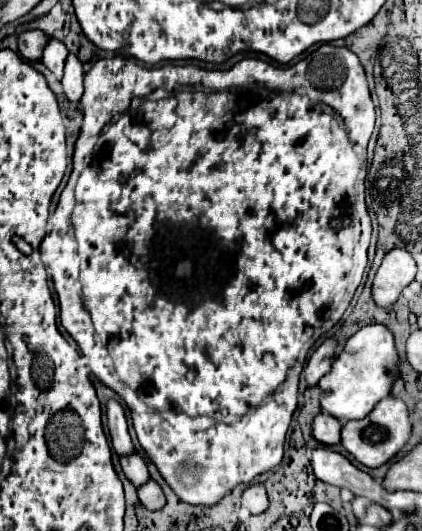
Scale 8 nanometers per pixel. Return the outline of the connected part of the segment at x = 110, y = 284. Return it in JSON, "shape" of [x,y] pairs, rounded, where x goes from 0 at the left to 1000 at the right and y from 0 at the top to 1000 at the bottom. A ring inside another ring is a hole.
{"shape":[[[763,83],[763,87],[758,87],[758,90],[749,90],[749,94],[744,94],[744,98],[735,98],[735,102],[730,102],[730,105],[725,105],[725,109],[716,109],[716,113],[711,113],[711,117],[706,117],[706,121],[697,121],[697,124],[682,124],[682,128],[654,128],[654,124],[645,124],[645,121],[635,121],[635,117],[626,117],[626,113],[616,113],[616,109],[578,109],[578,113],[569,113],[569,117],[564,117],[564,121],[555,121],[555,124],[550,124],[550,128],[545,128],[545,132],[483,132],[483,128],[464,128],[464,124],[455,124],[455,121],[450,121],[450,122],[441,122],[441,124],[410,124],[410,122],[405,122],[405,121],[396,121],[396,122],[389,122],[389,124],[384,124],[384,126],[379,126],[379,128],[360,128],[360,130],[348,130],[348,128],[344,128],[344,126],[336,126],[336,124],[329,124],[329,122],[327,122],[327,121],[322,121],[322,117],[318,117],[318,111],[313,111],[313,109],[308,109],[308,111],[306,111],[306,109],[299,109],[299,105],[265,105],[265,109],[242,109],[242,113],[232,113],[232,117],[227,117],[227,121],[223,121],[223,124],[218,124],[218,128],[213,128],[213,132],[209,132],[209,136],[204,136],[204,143],[199,143],[199,177],[194,177],[194,188],[190,188],[190,192],[185,192],[185,203],[190,203],[190,211],[194,211],[194,241],[190,241],[190,252],[185,252],[185,264],[180,264],[180,269],[178,269],[178,275],[175,275],[175,288],[173,288],[173,296],[171,296],[171,305],[173,305],[173,320],[171,320],[171,324],[168,324],[168,328],[166,328],[166,333],[164,333],[164,339],[161,339],[161,343],[159,343],[159,348],[156,348],[156,352],[154,352],[154,354],[152,354],[152,358],[149,358],[149,362],[147,362],[147,363],[145,363],[145,369],[142,369],[142,375],[140,375],[140,380],[137,380],[137,384],[135,384],[135,388],[133,388],[133,394],[130,394],[130,397],[128,397],[128,399],[126,399],[126,401],[121,401],[121,403],[118,403],[118,405],[116,405],[116,409],[114,409],[114,426],[111,426],[111,427],[114,427],[114,435],[111,435],[111,441],[109,441],[109,444],[107,444],[107,446],[104,446],[104,450],[102,450],[102,454],[100,454],[100,456],[97,456],[97,460],[95,460],[95,467],[92,467],[92,475],[95,475],[95,482],[97,482],[97,488],[100,488],[100,492],[102,492],[102,495],[104,495],[104,508],[109,508],[109,524],[114,524],[114,525],[116,525],[116,524],[123,524],[123,527],[126,527],[126,533],[128,533],[128,542],[130,542],[130,548],[133,548],[133,554],[135,554],[135,557],[137,557],[137,574],[133,574],[133,573],[130,573],[130,571],[128,571],[128,576],[133,576],[133,614],[137,614],[137,625],[142,625],[142,629],[147,629],[147,637],[152,637],[152,640],[156,640],[156,644],[161,644],[161,652],[166,652],[166,663],[171,663],[171,659],[175,659],[175,663],[180,663],[180,667],[175,667],[175,670],[192,670],[192,667],[199,667],[199,670],[194,670],[194,678],[199,678],[199,685],[204,685],[204,684],[206,684],[206,682],[211,682],[211,685],[204,685],[204,689],[209,689],[209,697],[213,697],[213,708],[209,708],[209,712],[213,712],[213,719],[218,719],[218,716],[216,716],[216,706],[223,706],[223,708],[227,708],[227,712],[232,712],[232,716],[237,716],[237,718],[239,718],[239,719],[246,719],[246,723],[251,723],[251,727],[256,727],[256,731],[265,731],[265,734],[270,734],[270,738],[275,738],[275,742],[280,742],[280,746],[284,746],[284,750],[289,750],[289,753],[294,753],[294,757],[296,757],[296,761],[299,761],[299,765],[303,765],[303,772],[308,772],[308,783],[313,783],[313,795],[318,795],[318,810],[320,810],[320,812],[322,812],[322,821],[325,821],[325,825],[327,825],[327,829],[329,829],[329,834],[332,834],[332,840],[336,840],[336,844],[341,844],[341,851],[346,851],[346,859],[351,859],[351,863],[355,863],[355,866],[360,866],[360,870],[365,870],[365,878],[370,878],[370,881],[374,881],[374,889],[379,889],[379,896],[384,896],[384,900],[389,900],[389,904],[393,904],[393,911],[398,911],[398,915],[403,915],[403,919],[408,919],[408,923],[412,923],[412,930],[417,930],[417,934],[422,934],[422,938],[427,938],[427,942],[436,942],[436,945],[445,945],[445,949],[455,949],[455,953],[507,953],[507,949],[517,949],[517,945],[521,945],[521,942],[526,942],[526,938],[531,938],[531,934],[536,934],[536,930],[540,930],[540,923],[545,923],[545,927],[550,927],[550,923],[555,923],[555,919],[559,919],[559,915],[569,915],[569,911],[592,911],[592,908],[597,908],[597,904],[602,904],[602,900],[607,900],[607,896],[616,896],[616,893],[626,893],[626,889],[640,889],[640,885],[649,885],[649,881],[654,881],[654,878],[659,878],[659,874],[664,874],[664,870],[668,870],[668,863],[673,863],[673,832],[678,832],[678,814],[682,814],[682,802],[687,802],[687,795],[692,795],[692,783],[697,783],[697,776],[701,776],[701,768],[706,768],[706,727],[709,727],[709,716],[711,716],[711,704],[713,704],[713,701],[716,701],[716,697],[718,697],[718,695],[720,695],[720,687],[716,687],[716,685],[713,685],[713,687],[704,687],[704,684],[718,684],[718,682],[720,682],[720,678],[723,678],[723,676],[725,676],[725,674],[727,674],[727,670],[713,670],[713,672],[709,672],[709,667],[711,667],[711,659],[713,659],[713,661],[723,661],[723,665],[727,665],[727,663],[730,663],[730,657],[735,657],[735,655],[737,655],[737,653],[739,653],[739,650],[742,650],[742,648],[744,648],[744,646],[746,646],[746,644],[749,644],[749,642],[751,642],[751,640],[754,640],[754,638],[756,638],[756,635],[761,635],[761,633],[763,633],[763,631],[768,631],[768,629],[773,629],[773,627],[775,627],[775,625],[780,625],[780,623],[782,623],[782,621],[784,621],[784,620],[787,620],[787,618],[789,618],[789,614],[791,614],[791,612],[796,612],[796,610],[799,610],[799,608],[801,608],[801,606],[803,606],[803,605],[806,605],[806,603],[808,603],[808,599],[810,599],[810,595],[813,595],[813,591],[815,591],[815,588],[818,588],[818,586],[820,586],[820,582],[822,582],[822,578],[825,578],[825,576],[827,576],[827,573],[829,573],[829,567],[832,567],[832,565],[834,565],[834,561],[836,561],[836,557],[839,557],[839,552],[841,552],[841,550],[844,550],[844,544],[846,544],[846,542],[848,542],[848,535],[853,535],[853,527],[858,527],[858,520],[860,520],[860,516],[863,516],[863,505],[867,505],[867,478],[872,478],[872,463],[877,463],[877,444],[882,444],[882,414],[877,414],[877,403],[872,403],[872,392],[867,392],[867,377],[865,377],[865,373],[867,373],[867,350],[865,350],[865,345],[863,345],[863,328],[865,328],[865,330],[867,330],[867,326],[855,326],[855,324],[858,324],[858,320],[853,320],[853,316],[858,316],[858,309],[853,309],[853,298],[848,298],[848,294],[851,294],[851,296],[855,296],[855,298],[865,298],[865,294],[867,294],[867,290],[870,290],[870,277],[872,277],[872,269],[874,269],[874,264],[877,264],[877,258],[879,258],[879,254],[882,254],[882,249],[884,249],[884,245],[886,245],[886,239],[889,239],[889,232],[886,232],[886,196],[882,196],[882,185],[877,185],[877,166],[872,166],[872,151],[867,151],[867,136],[863,136],[863,128],[858,128],[858,121],[853,121],[853,109],[848,109],[848,105],[844,105],[844,102],[839,102],[839,98],[834,98],[834,94],[825,94],[825,90],[820,90],[820,87],[787,87],[787,83]],[[393,151],[415,151],[415,153],[412,153],[412,154],[415,154],[415,156],[412,156],[412,158],[415,158],[415,160],[412,160],[412,158],[405,158],[405,160],[398,160],[398,158],[393,158]],[[417,158],[419,158],[419,160],[422,160],[422,158],[424,158],[424,160],[445,160],[445,162],[453,162],[453,164],[457,164],[457,162],[462,162],[462,160],[469,160],[469,158],[483,158],[483,166],[479,166],[479,169],[474,169],[474,166],[450,166],[450,169],[412,169],[412,162],[415,162],[415,166],[417,166]],[[379,164],[389,164],[389,166],[393,166],[393,168],[396,168],[396,169],[398,169],[398,171],[405,171],[405,173],[403,173],[403,177],[398,177],[398,181],[393,181],[393,185],[384,185],[384,188],[355,188],[355,185],[341,185],[341,181],[346,181],[346,173],[355,173],[355,169],[365,169],[365,166],[379,166]],[[318,181],[327,181],[327,185],[336,185],[336,188],[332,188],[332,200],[327,200],[327,203],[322,203],[322,207],[308,207],[308,211],[299,211],[299,207],[303,207],[303,203],[308,203],[308,188],[313,188],[313,185],[318,185]],[[270,218],[275,218],[275,226],[270,226],[270,230],[265,230],[265,234],[261,234],[261,241],[251,241],[251,249],[246,249],[246,260],[237,260],[237,264],[227,264],[227,271],[223,271],[223,279],[218,279],[218,282],[213,282],[213,286],[209,286],[209,282],[204,282],[204,275],[213,275],[213,260],[218,260],[218,256],[242,256],[242,241],[246,241],[246,237],[251,237],[251,234],[256,234],[256,230],[261,230],[261,226],[265,226],[265,222],[270,222]],[[445,866],[450,866],[450,885],[431,885],[431,874],[441,874],[441,870],[445,870]]]}

